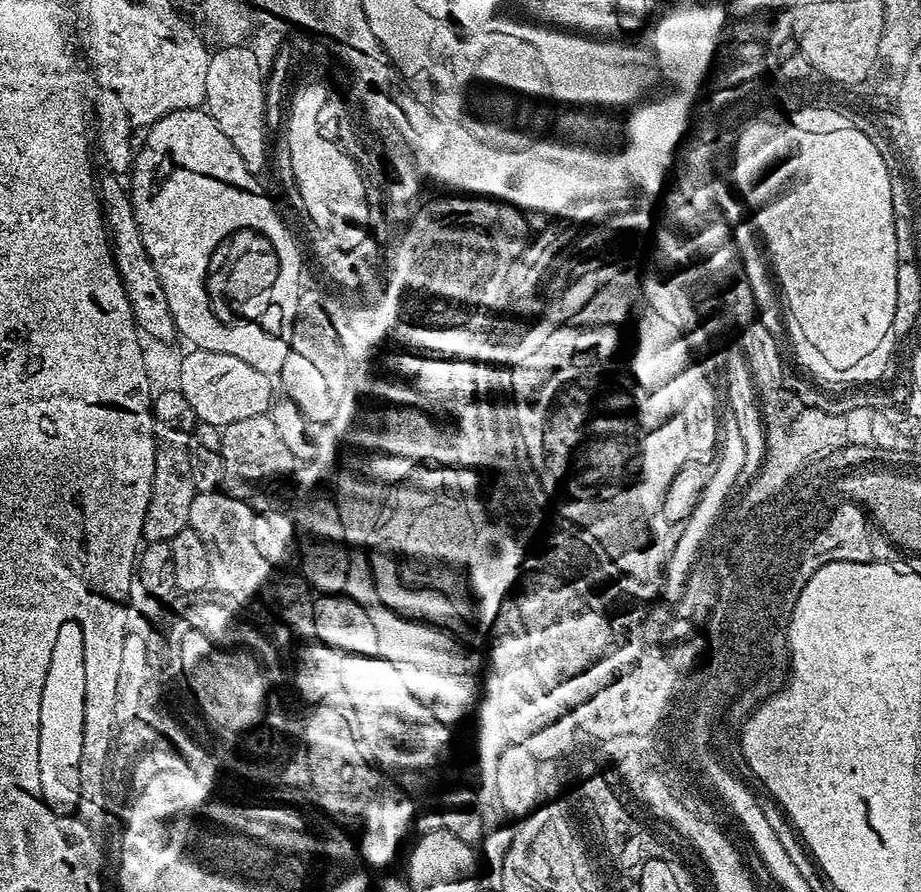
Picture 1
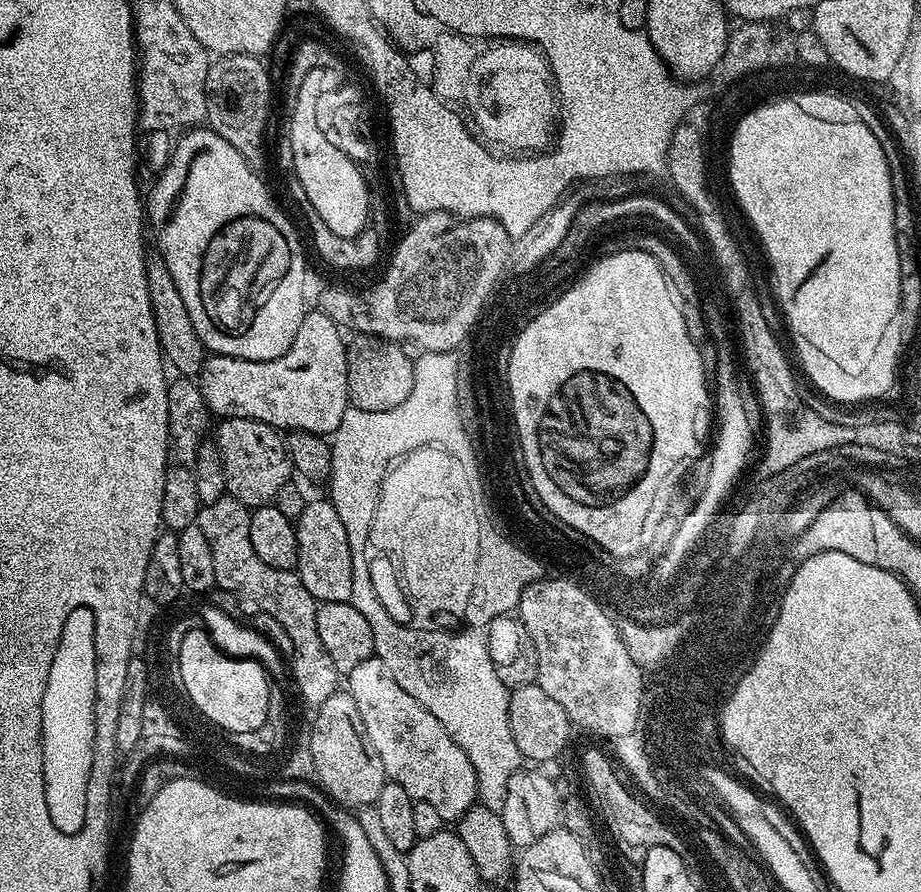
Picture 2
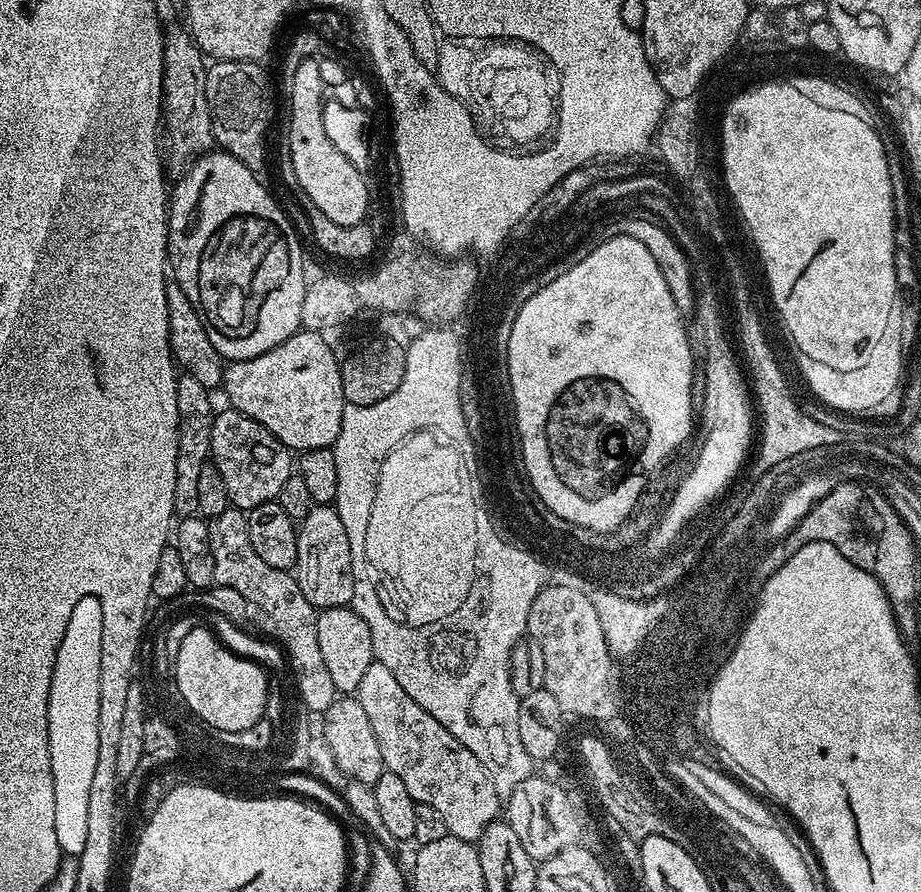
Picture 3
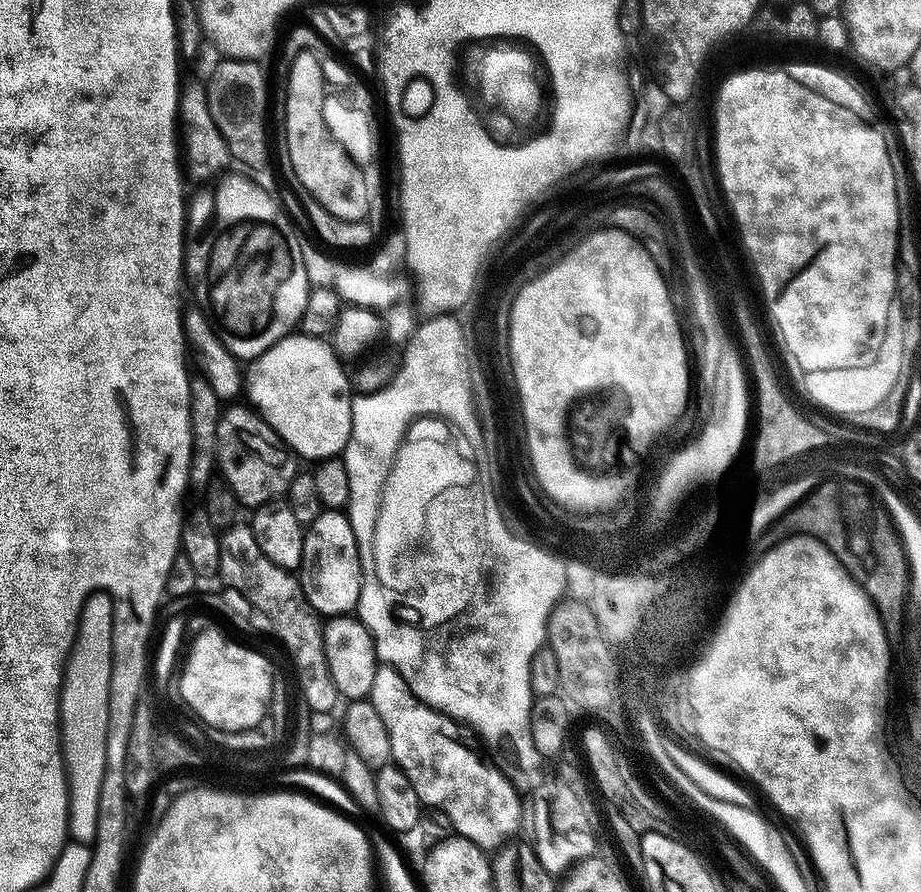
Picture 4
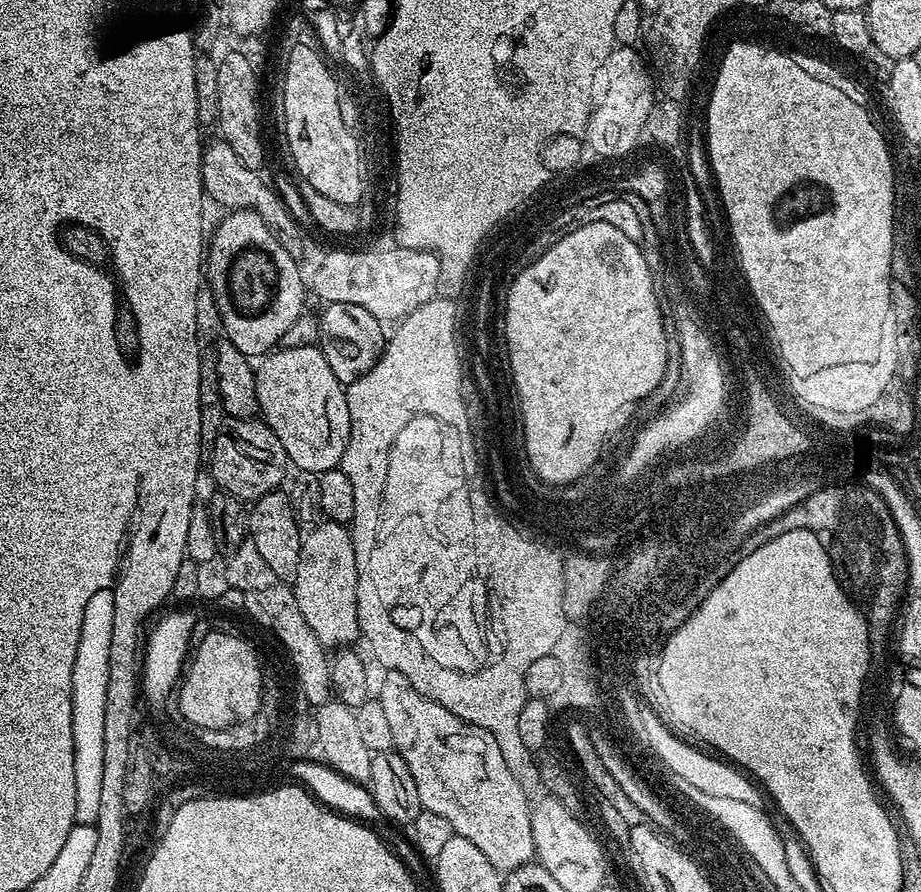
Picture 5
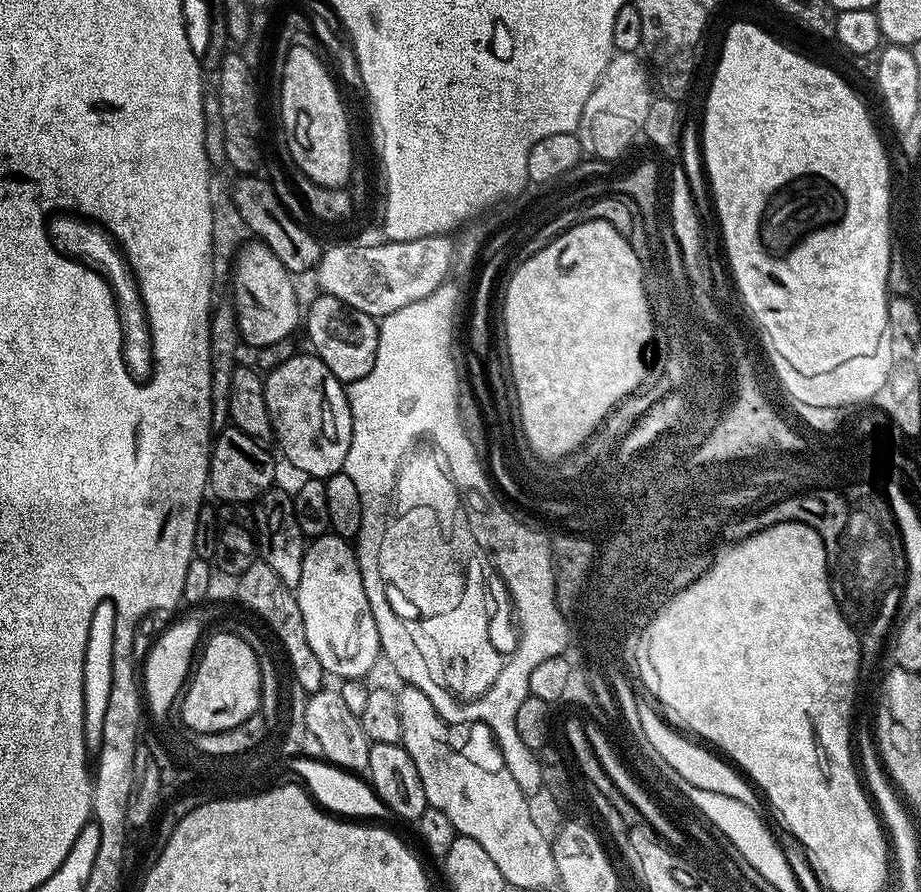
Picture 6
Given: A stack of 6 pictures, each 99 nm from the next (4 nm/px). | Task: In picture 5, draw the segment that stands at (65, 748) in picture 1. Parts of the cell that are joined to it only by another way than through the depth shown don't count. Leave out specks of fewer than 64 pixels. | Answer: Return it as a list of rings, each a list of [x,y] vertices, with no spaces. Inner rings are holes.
[[[110,589],[90,594],[86,614],[82,614],[82,634],[78,638],[78,654],[74,658],[72,679],[72,729],[74,730],[74,814],[77,824],[95,824],[101,803],[103,763],[105,761],[106,688],[110,675],[110,648],[114,634],[114,594]]]

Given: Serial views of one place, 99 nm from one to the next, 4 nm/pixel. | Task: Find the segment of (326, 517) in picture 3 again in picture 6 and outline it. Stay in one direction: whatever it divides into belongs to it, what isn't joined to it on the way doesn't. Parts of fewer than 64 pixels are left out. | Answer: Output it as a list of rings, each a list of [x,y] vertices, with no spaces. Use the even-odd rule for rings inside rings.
[[[335,534],[317,536],[305,547],[302,558],[302,578],[294,589],[298,610],[302,610],[302,626],[306,630],[306,642],[314,650],[314,658],[324,667],[329,677],[340,676],[341,681],[360,680],[380,660],[382,653],[374,614],[362,586],[362,574],[356,561],[356,549],[345,537]]]

